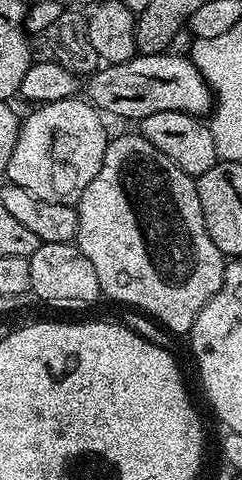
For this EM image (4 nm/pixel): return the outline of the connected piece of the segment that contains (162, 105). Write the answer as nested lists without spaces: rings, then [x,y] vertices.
[[[166,51],[146,53],[118,65],[105,65],[90,73],[84,82],[84,96],[102,114],[114,113],[117,117],[140,119],[155,115],[155,111],[183,111],[194,115],[205,115],[212,110],[215,102],[213,91],[203,79],[188,56]]]

